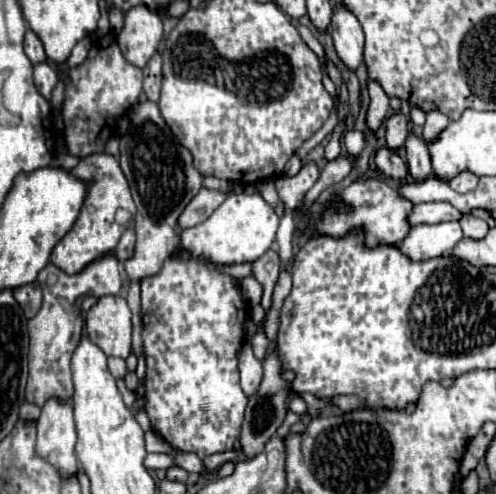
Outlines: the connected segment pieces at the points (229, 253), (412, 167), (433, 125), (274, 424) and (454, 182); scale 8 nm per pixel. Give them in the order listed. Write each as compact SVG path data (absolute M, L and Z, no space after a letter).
M228 194L228 198L222 202L222 206L216 208L216 212L182 232L182 246L194 256L202 260L210 260L214 264L242 264L242 262L254 262L260 258L276 240L280 218L276 216L274 208L264 202L264 198L254 194Z
M408 136L406 140L406 152L408 152L408 174L420 182L432 176L432 164L428 156L428 148L422 138Z
M428 112L426 114L426 124L422 128L422 138L424 140L432 140L434 136L438 136L438 132L442 132L442 128L448 126L448 118L442 112Z
M276 352L264 358L264 380L258 388L258 392L248 400L248 408L246 408L246 418L242 424L242 434L240 434L240 448L242 452L252 458L258 452L262 452L262 448L266 446L266 442L270 440L270 436L276 432L276 428L282 424L284 414L286 414L286 394L290 390L290 384L282 380L282 362L278 360Z
M462 172L462 174L458 174L456 178L452 178L448 184L450 184L450 188L452 188L452 190L456 190L456 192L464 194L464 192L470 192L470 190L474 190L474 188L476 188L478 178L476 178L474 174L470 174L470 172Z

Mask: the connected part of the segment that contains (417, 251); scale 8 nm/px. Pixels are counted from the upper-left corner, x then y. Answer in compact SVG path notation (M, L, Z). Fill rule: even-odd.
M458 222L420 224L416 228L410 228L408 236L398 244L398 248L410 260L424 262L448 254L450 248L454 248L454 244L460 238L462 238L462 228Z

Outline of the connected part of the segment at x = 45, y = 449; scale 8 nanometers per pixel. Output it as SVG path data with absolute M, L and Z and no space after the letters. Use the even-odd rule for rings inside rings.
M60 398L46 400L38 418L38 456L54 464L64 476L70 476L78 470L74 444L76 428L72 418L72 404L62 402Z

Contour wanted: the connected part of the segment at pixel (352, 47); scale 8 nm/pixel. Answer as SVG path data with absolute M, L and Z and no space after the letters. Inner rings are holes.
M338 8L334 12L332 38L340 60L346 64L348 70L356 72L358 66L364 62L364 32L350 10Z

